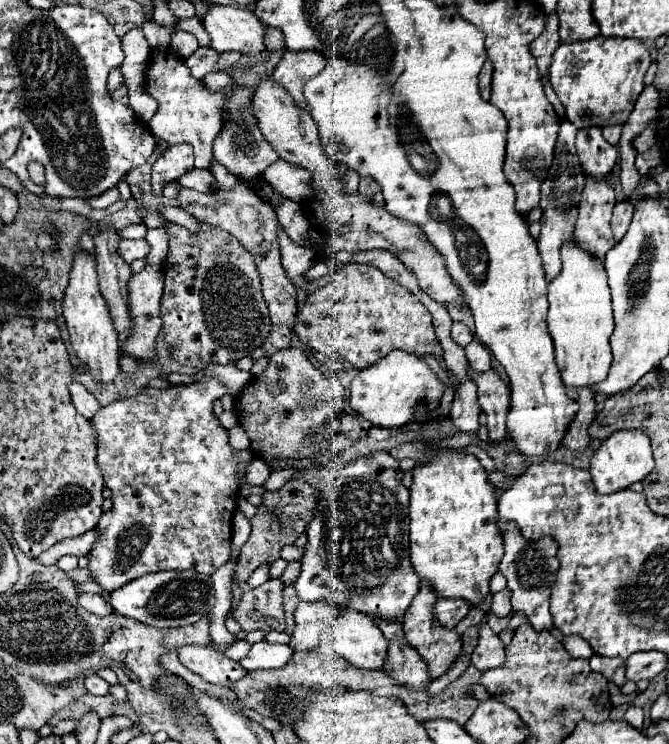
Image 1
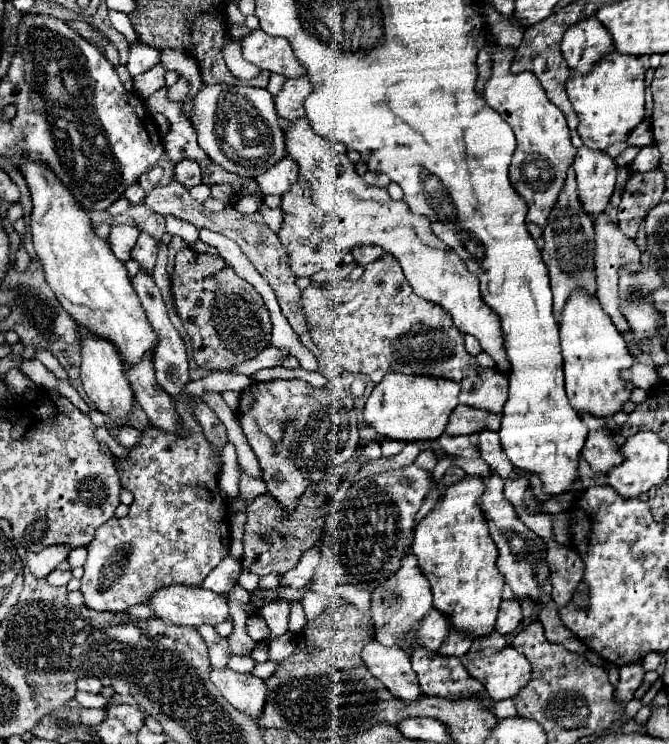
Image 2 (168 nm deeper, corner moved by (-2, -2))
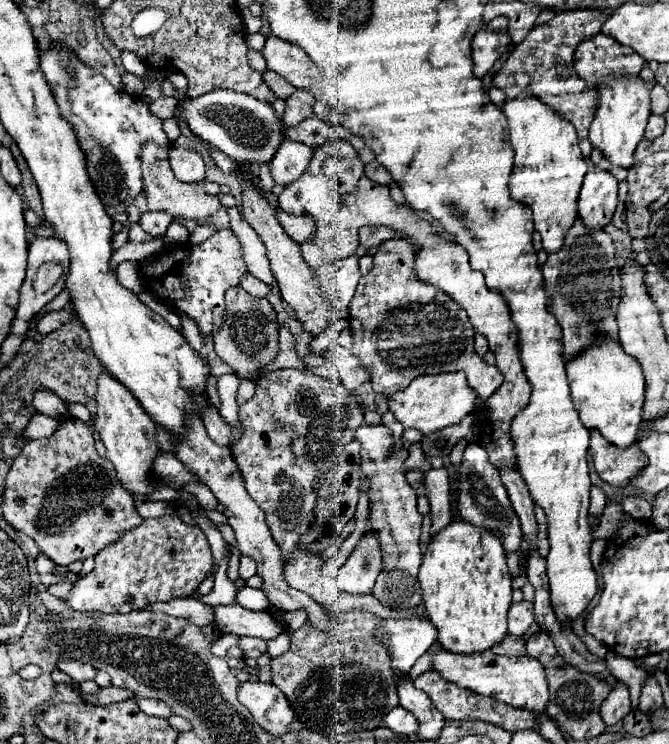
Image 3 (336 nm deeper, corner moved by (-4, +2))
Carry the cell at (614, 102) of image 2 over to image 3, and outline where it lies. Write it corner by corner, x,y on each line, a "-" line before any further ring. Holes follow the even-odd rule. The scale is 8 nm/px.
608,76
596,86
596,114
588,130
588,138
594,148
614,164
630,168
634,166
632,154
638,142
644,138
644,128
650,118
650,90
640,76

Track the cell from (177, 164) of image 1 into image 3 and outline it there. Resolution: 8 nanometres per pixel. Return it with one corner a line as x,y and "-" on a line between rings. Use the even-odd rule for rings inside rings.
170,148
170,166
178,180
182,182
202,182
204,180
204,160
194,150

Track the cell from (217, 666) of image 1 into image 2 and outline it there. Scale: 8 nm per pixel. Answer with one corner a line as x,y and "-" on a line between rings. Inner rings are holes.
230,668
210,672
210,680
222,692
222,696
242,714
250,718
260,718
266,704
266,684
252,674
238,674

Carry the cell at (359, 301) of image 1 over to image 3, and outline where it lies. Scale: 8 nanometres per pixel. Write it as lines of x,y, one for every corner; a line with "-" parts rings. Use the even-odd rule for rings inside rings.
392,238
382,242
374,252
372,270
360,278
356,294
350,302
350,330
352,330
352,354
362,362
370,374
370,382
376,392
390,396
392,392
404,388
416,376
422,374
442,374
442,372
464,372
468,386
478,394
478,398
488,400
502,384
502,372
496,366
486,364
474,352
474,328
466,312
450,300
448,294
416,280
412,272
414,248
402,238

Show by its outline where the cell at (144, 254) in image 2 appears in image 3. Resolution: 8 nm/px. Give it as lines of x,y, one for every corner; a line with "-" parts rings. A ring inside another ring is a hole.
144,212
140,214
140,220
138,220
142,230
148,232
150,236
164,236
170,222
172,222
172,216
164,212

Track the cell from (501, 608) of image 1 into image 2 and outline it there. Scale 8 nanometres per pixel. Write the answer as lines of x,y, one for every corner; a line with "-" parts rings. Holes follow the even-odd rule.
504,600
500,604
500,612
498,612
498,620
496,620
496,630
500,634
512,634
518,626
522,624
522,610
518,600

